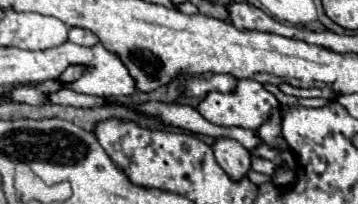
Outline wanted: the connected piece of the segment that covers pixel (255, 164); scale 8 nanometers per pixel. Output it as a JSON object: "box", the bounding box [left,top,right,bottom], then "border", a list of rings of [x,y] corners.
{"box":[251,156,278,176],"border":[[[252,156],[251,169],[259,173],[272,176],[278,169],[278,165],[267,159]]]}

